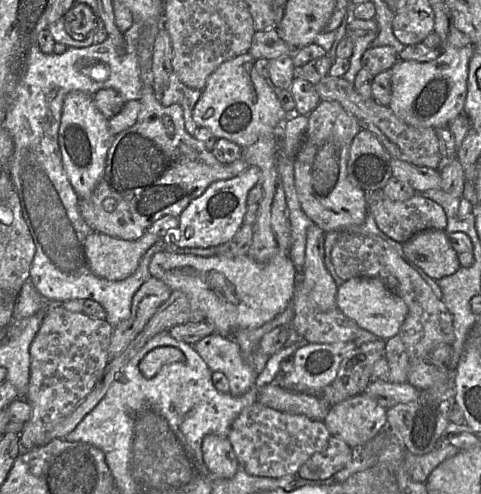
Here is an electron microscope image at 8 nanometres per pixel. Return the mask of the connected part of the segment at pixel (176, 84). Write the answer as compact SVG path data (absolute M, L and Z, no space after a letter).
M172 72L169 77L168 85L163 90L160 99L160 103L165 107L173 104L179 104L182 107L185 129L192 136L197 129L192 113L201 96L201 91L202 90L186 86L178 79L177 75Z

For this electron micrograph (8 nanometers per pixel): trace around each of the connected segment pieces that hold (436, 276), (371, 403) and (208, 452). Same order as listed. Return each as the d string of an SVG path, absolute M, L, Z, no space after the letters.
M445 230L420 231L402 247L407 258L435 281L454 274L461 266Z
M364 393L344 399L331 406L323 420L331 435L359 449L387 424L387 408Z
M206 435L202 440L202 453L205 465L214 475L221 478L235 475L239 462L227 437Z

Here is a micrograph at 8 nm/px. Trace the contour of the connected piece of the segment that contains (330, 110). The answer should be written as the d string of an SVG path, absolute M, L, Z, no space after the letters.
M323 99L308 114L308 126L293 161L295 187L302 210L324 232L356 228L363 224L368 213L365 192L354 186L347 177L349 149L361 128L357 118L336 100Z

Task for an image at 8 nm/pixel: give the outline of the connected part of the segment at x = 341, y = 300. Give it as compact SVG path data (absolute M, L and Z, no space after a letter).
M357 277L344 281L338 286L336 305L362 330L367 330L382 340L387 340L399 333L408 313L406 303L393 293L382 280L374 277Z

